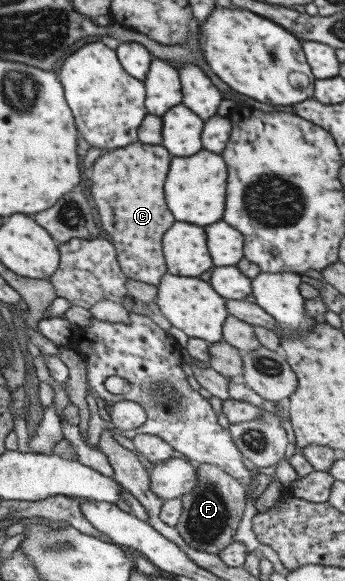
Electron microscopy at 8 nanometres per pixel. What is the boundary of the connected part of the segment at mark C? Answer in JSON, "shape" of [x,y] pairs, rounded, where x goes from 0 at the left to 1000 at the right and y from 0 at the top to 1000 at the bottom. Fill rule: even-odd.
{"shape":[[[400,241],[354,255],[307,262],[313,265],[296,265],[267,282],[267,296],[261,296],[261,337],[272,341],[272,355],[284,361],[284,379],[336,429],[348,465],[368,478],[452,494],[464,477],[484,468],[467,429],[470,404],[493,394],[504,382],[504,375],[487,365],[475,341],[470,341],[470,317],[475,317],[499,270],[467,248],[417,248]]]}

